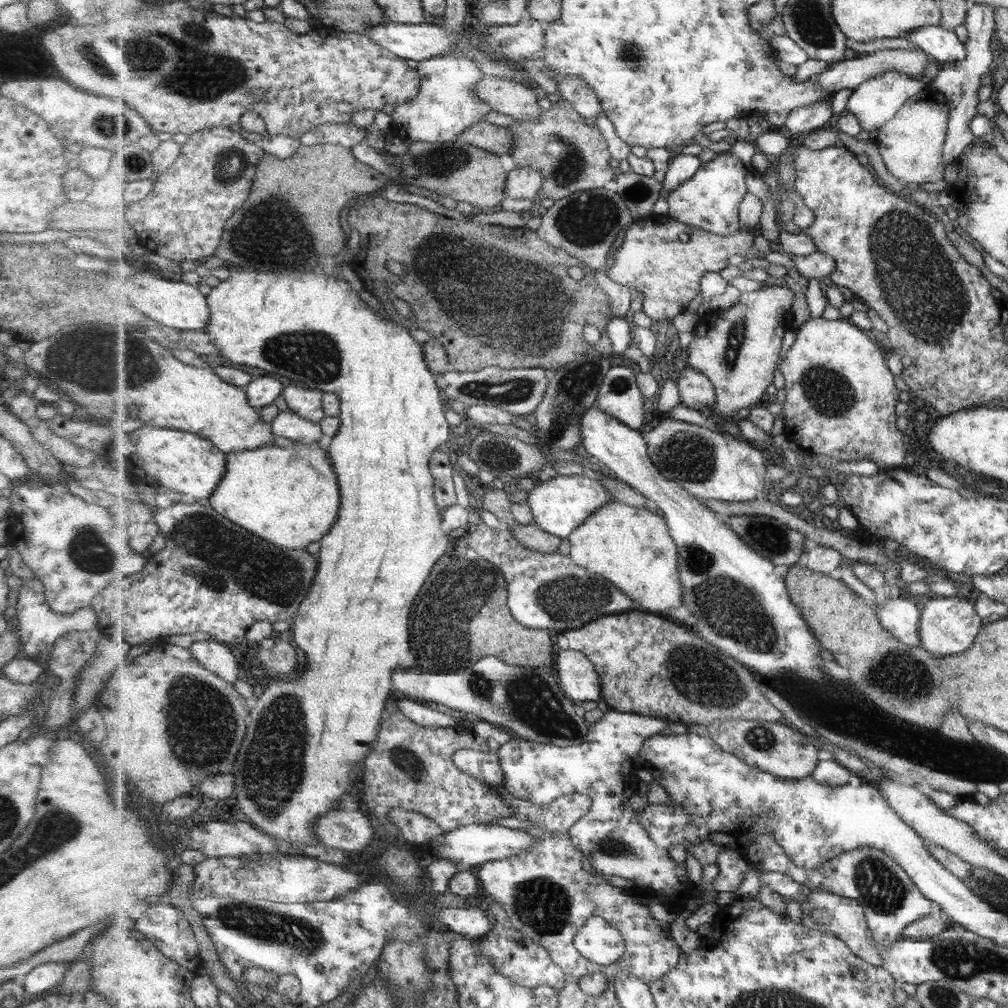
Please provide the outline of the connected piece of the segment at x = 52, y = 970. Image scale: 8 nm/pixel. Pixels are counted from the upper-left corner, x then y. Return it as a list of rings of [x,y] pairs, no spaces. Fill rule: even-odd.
[[[43,963],[34,966],[24,974],[22,990],[27,994],[41,994],[53,992],[63,978],[65,966],[63,964]]]

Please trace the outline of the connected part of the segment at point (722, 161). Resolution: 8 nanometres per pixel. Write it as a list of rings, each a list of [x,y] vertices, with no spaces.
[[[733,140],[731,149],[719,154],[711,162],[704,163],[691,180],[684,182],[669,193],[668,215],[693,228],[702,228],[721,236],[737,234],[741,231],[739,204],[743,196],[747,194],[745,173],[746,171],[757,173],[752,163],[757,151],[759,151],[758,146],[753,140]]]

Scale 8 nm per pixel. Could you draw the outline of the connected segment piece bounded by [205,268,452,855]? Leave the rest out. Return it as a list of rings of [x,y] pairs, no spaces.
[[[230,268],[231,276],[221,281],[208,294],[208,305],[212,309],[212,319],[206,332],[215,340],[219,349],[219,355],[225,357],[234,364],[249,364],[279,376],[285,376],[291,383],[300,384],[306,388],[334,393],[339,396],[341,410],[338,418],[341,428],[333,437],[328,446],[329,459],[333,461],[333,468],[340,481],[341,508],[336,523],[323,539],[319,541],[320,550],[317,553],[319,560],[316,578],[313,579],[312,587],[309,589],[305,602],[301,604],[300,610],[292,619],[290,630],[293,632],[293,640],[307,658],[307,666],[303,675],[299,675],[293,681],[277,682],[271,684],[265,694],[259,698],[257,706],[253,708],[249,716],[249,732],[245,738],[245,744],[241,746],[241,756],[237,758],[237,798],[239,798],[240,809],[245,814],[247,821],[257,826],[267,835],[277,838],[285,846],[281,854],[300,854],[300,846],[323,844],[317,839],[317,833],[313,831],[317,820],[321,816],[325,818],[332,810],[339,810],[337,804],[347,794],[351,794],[353,788],[353,776],[357,771],[359,762],[367,760],[369,751],[373,750],[373,742],[377,740],[377,730],[383,720],[383,708],[387,698],[391,696],[393,686],[392,674],[397,668],[411,668],[415,664],[415,654],[409,646],[409,618],[413,604],[425,586],[427,578],[431,576],[431,570],[435,562],[447,554],[447,548],[451,542],[445,542],[445,534],[441,530],[443,516],[441,516],[440,504],[436,501],[436,477],[433,476],[430,468],[431,456],[438,448],[450,447],[449,436],[451,436],[451,424],[445,418],[445,407],[441,402],[441,388],[437,385],[436,373],[428,367],[428,358],[425,357],[425,348],[419,344],[405,326],[391,320],[382,310],[371,311],[369,306],[359,298],[357,291],[349,286],[349,282],[341,276],[325,276],[317,272],[295,272],[295,274],[269,274],[269,272],[257,272],[247,268]]]

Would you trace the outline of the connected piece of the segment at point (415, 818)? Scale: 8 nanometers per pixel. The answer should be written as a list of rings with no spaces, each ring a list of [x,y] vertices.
[[[393,808],[389,821],[393,821],[393,825],[401,831],[403,841],[410,846],[423,846],[428,840],[441,839],[444,835],[443,829],[431,818],[403,808]]]

